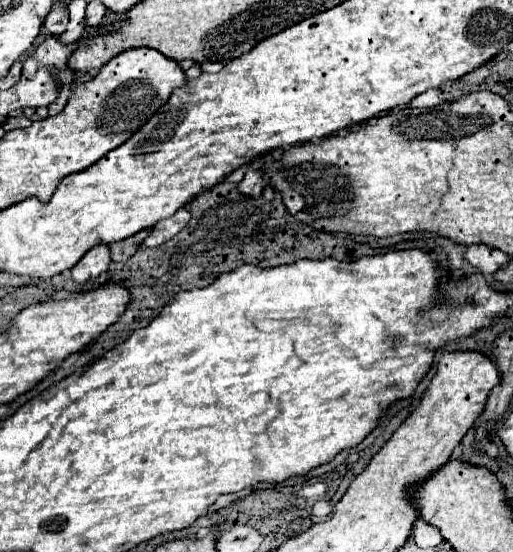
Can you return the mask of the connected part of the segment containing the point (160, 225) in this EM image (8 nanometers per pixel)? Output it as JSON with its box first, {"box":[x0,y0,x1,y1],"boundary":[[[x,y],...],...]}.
{"box":[144,207,190,247],"boundary":[[[182,207],[182,209],[176,211],[172,217],[158,221],[158,223],[152,227],[152,233],[144,239],[144,245],[146,245],[146,247],[158,247],[158,245],[170,241],[176,233],[180,233],[180,231],[186,227],[188,221],[190,221],[190,213],[188,213],[188,209]]]}

